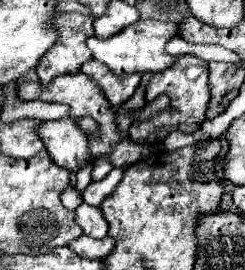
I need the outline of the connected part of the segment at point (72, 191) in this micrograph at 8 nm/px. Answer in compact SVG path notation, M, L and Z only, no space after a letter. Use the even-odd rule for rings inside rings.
M66 188L62 192L62 204L66 210L76 210L82 204L82 196L76 192L76 188Z

